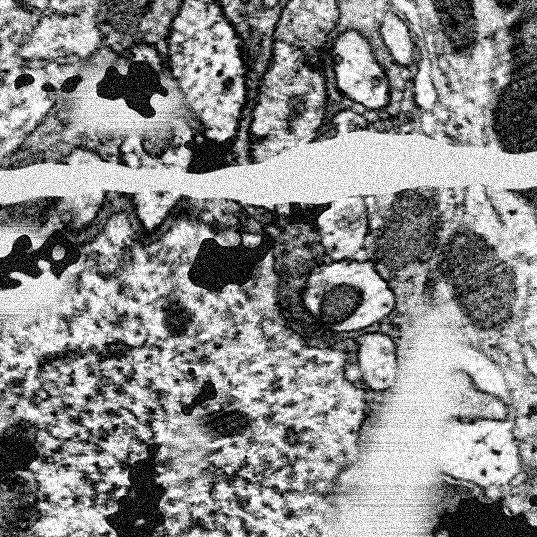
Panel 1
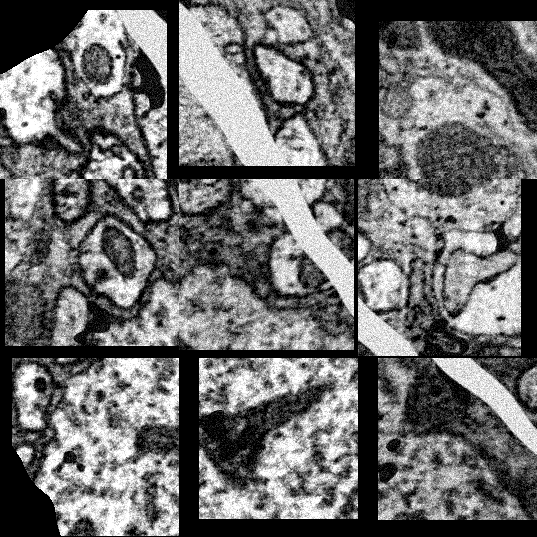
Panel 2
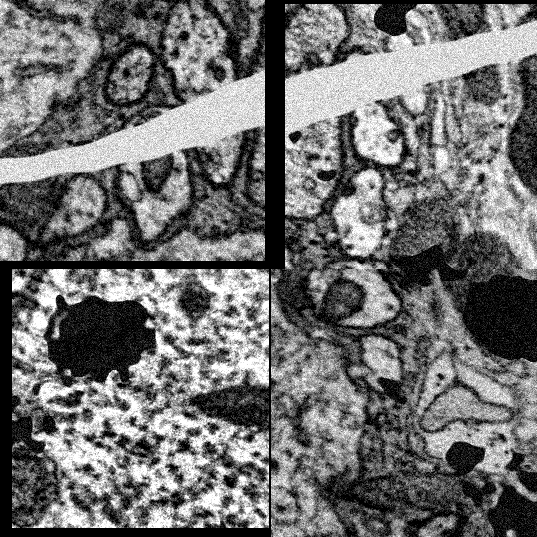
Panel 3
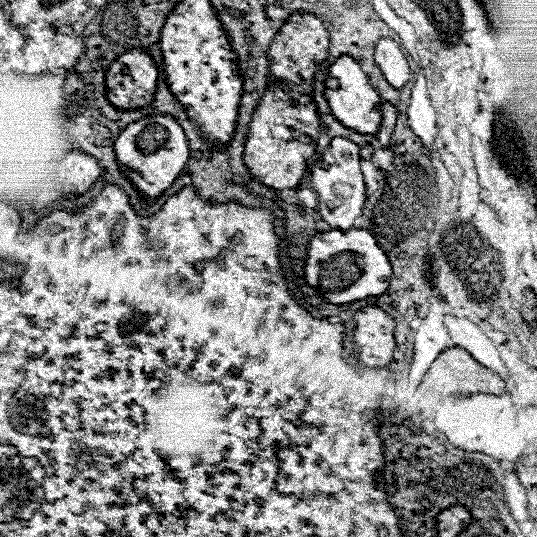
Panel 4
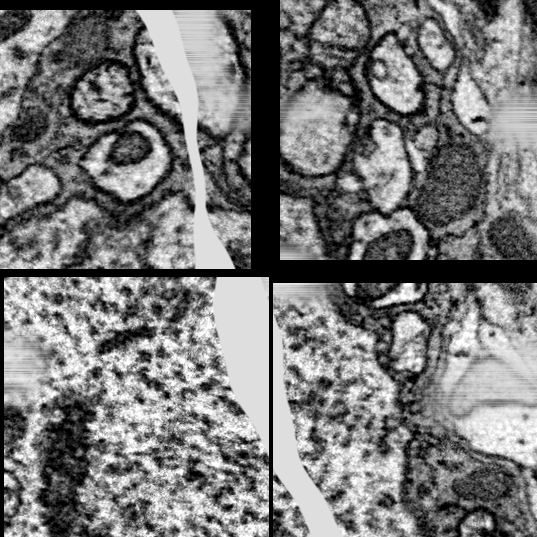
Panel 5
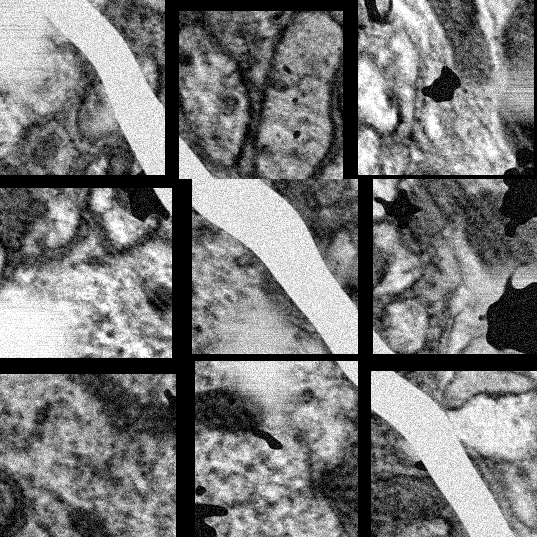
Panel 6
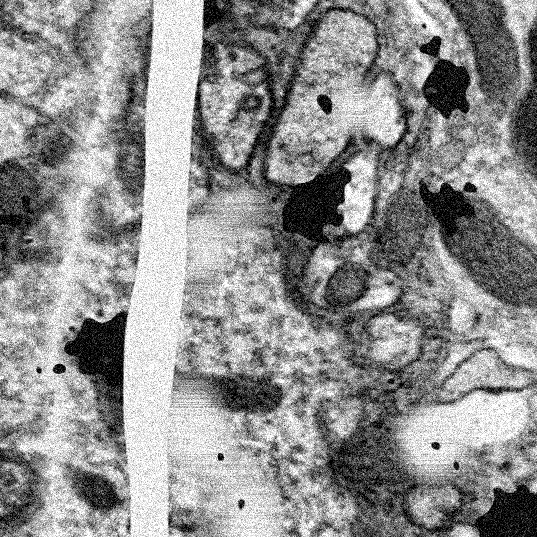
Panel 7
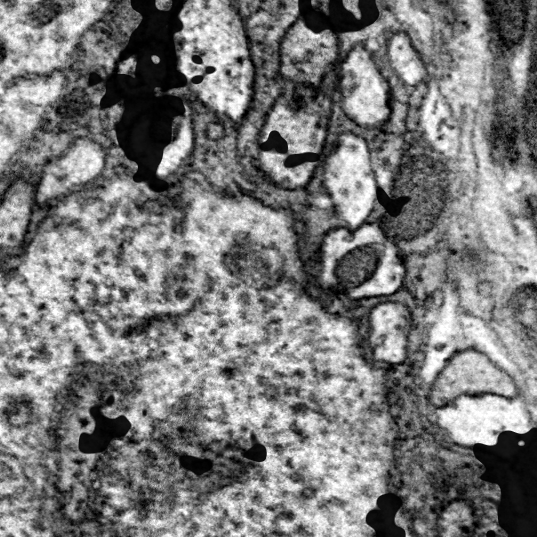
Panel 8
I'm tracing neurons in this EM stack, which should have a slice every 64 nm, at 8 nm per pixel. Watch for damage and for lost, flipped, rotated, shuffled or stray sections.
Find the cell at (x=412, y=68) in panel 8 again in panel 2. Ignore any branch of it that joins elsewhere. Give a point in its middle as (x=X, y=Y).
(x=292, y=25)

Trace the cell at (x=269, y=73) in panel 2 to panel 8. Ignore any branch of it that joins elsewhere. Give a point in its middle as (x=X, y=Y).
(x=370, y=102)

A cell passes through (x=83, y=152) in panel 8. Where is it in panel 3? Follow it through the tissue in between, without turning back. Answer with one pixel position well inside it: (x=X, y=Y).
(x=82, y=206)

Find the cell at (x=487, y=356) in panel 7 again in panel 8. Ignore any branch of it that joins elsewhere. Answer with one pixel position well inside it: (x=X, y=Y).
(x=470, y=372)

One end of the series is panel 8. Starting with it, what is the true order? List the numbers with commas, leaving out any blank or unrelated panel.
8, 5, 4, 1, 3, 6, 7, 2

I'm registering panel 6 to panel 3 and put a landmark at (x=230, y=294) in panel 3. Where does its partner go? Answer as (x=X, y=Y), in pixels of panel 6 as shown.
(x=213, y=286)

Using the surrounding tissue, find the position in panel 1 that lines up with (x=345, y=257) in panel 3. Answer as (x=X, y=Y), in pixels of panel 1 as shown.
(x=325, y=263)

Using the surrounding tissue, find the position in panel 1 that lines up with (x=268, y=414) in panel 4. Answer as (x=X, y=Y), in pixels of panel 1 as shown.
(x=260, y=433)

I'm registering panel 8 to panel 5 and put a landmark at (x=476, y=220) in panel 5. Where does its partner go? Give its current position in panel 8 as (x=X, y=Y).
(x=438, y=238)

